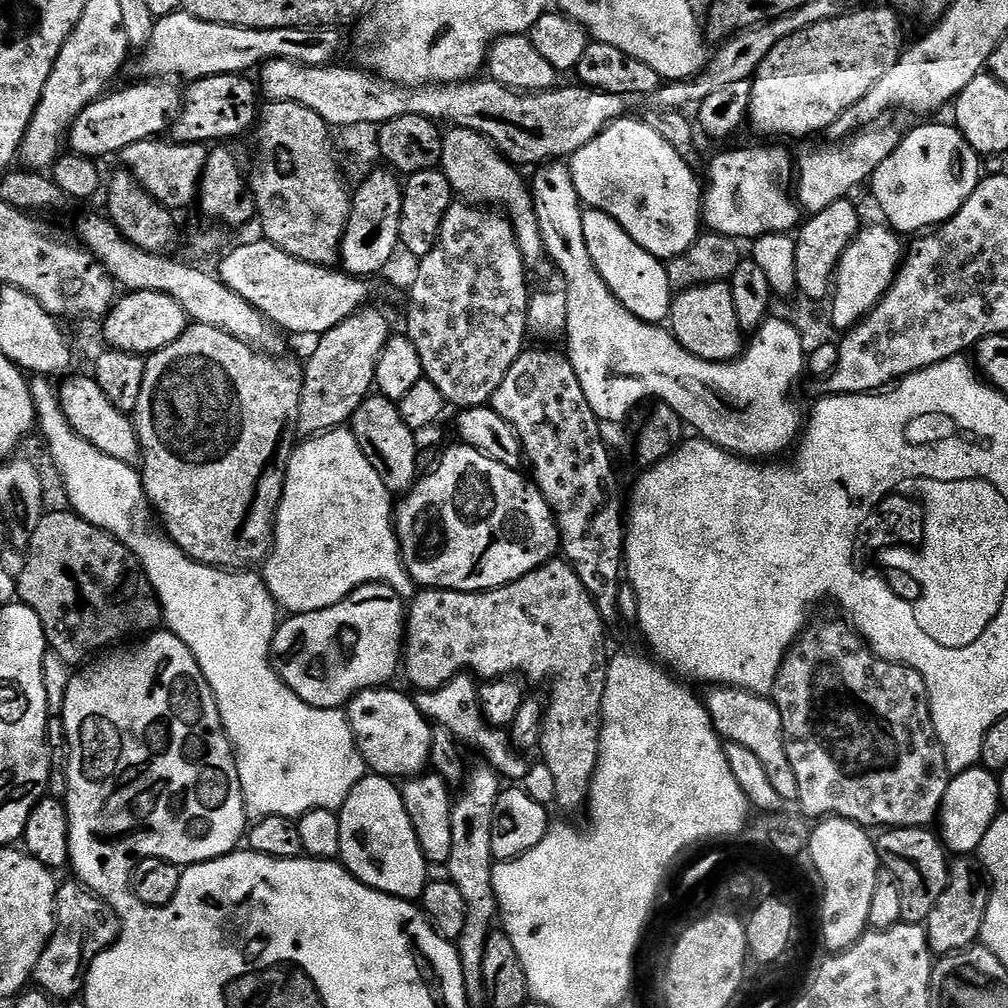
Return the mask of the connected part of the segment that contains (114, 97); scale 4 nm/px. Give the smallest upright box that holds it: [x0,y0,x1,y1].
[66,78,181,157]

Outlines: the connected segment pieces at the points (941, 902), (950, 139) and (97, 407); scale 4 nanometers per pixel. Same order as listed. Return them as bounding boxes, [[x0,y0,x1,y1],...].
[[926,858,990,957],[871,124,980,234],[59,375,140,465]]

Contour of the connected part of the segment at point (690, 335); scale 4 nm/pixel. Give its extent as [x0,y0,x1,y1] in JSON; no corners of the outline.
[670,280,746,364]

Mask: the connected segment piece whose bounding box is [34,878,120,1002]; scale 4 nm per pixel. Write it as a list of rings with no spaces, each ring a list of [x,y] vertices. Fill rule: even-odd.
[[[68,878],[56,889],[56,929],[46,950],[42,950],[42,958],[38,958],[34,984],[39,991],[61,1002],[71,1001],[83,993],[84,976],[92,957],[103,952],[120,933],[120,921],[115,912],[92,890],[75,878]]]

